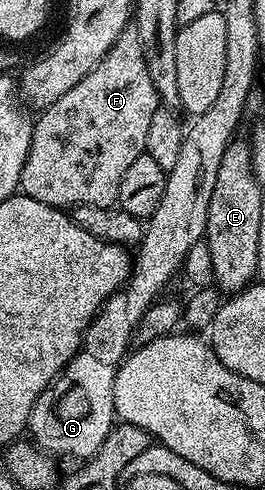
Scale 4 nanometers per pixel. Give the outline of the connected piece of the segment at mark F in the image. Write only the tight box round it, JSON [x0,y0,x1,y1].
[19,29,161,208]

